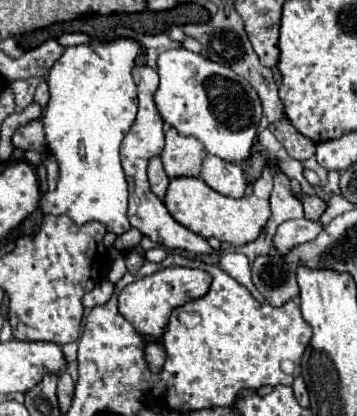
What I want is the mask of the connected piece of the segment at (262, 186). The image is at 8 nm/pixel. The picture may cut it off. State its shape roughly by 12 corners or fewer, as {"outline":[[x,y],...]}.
{"outline":[[274,168],[228,198],[202,178],[170,180],[164,204],[188,230],[248,244],[270,218]]}

